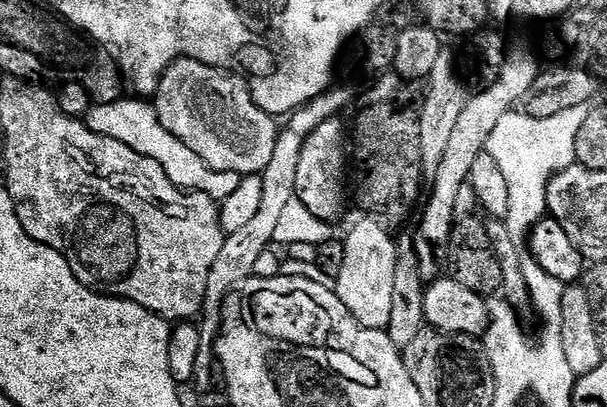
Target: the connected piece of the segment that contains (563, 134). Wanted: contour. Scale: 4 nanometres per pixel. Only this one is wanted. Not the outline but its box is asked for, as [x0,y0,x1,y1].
[486,106,588,235]

